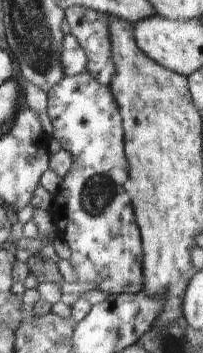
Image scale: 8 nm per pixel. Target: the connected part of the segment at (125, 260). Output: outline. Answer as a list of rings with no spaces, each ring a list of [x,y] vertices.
[[[83,72],[73,77],[63,77],[60,79],[57,85],[54,85],[52,89],[47,92],[47,115],[52,122],[53,132],[50,134],[60,142],[62,149],[67,150],[73,156],[73,165],[69,170],[69,173],[63,178],[61,182],[61,188],[64,188],[62,192],[66,194],[66,202],[64,202],[64,216],[66,216],[66,234],[68,234],[68,246],[71,248],[71,259],[69,262],[72,264],[72,268],[76,271],[78,283],[88,283],[93,288],[100,291],[107,292],[108,294],[120,294],[120,293],[132,293],[136,294],[143,290],[143,250],[141,247],[141,234],[139,226],[136,222],[134,209],[129,197],[129,194],[125,191],[125,182],[129,177],[129,164],[125,153],[124,144],[124,130],[121,114],[114,95],[111,92],[111,88],[106,85],[100,84],[97,80],[92,78],[92,75],[88,72]]]

